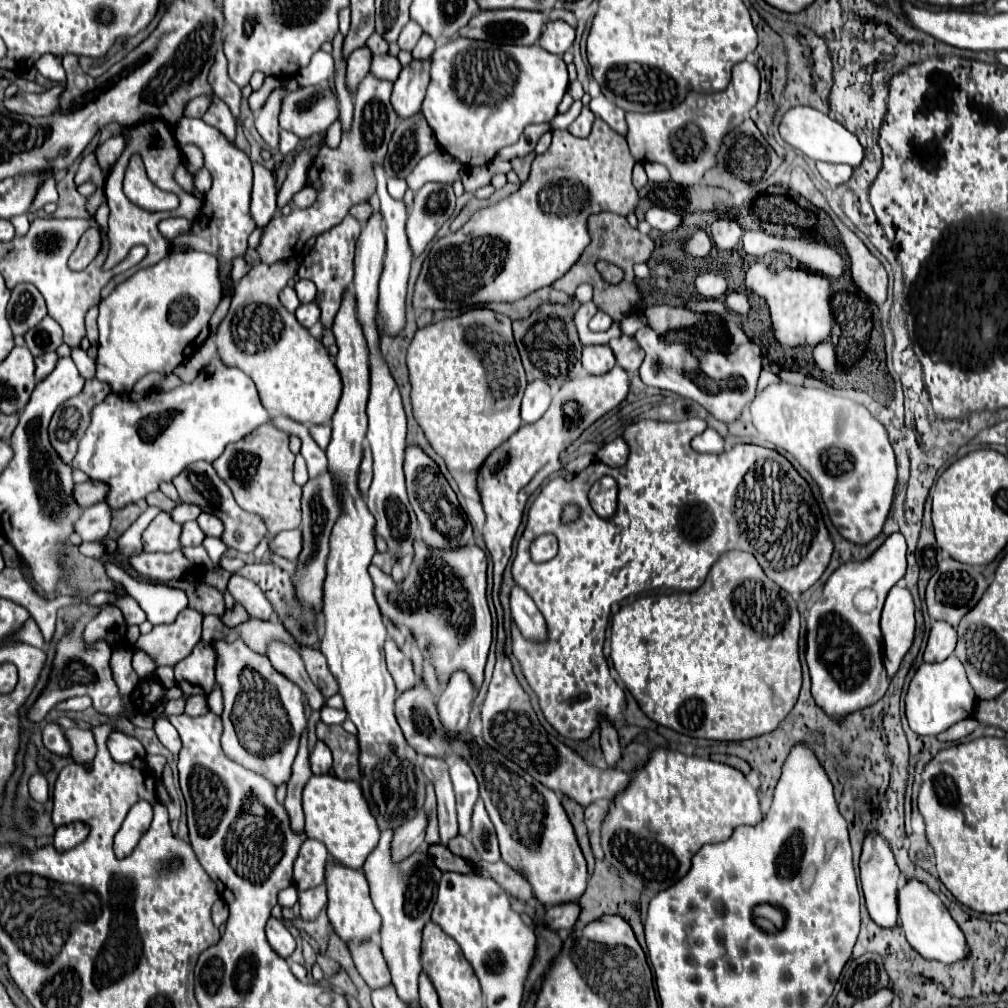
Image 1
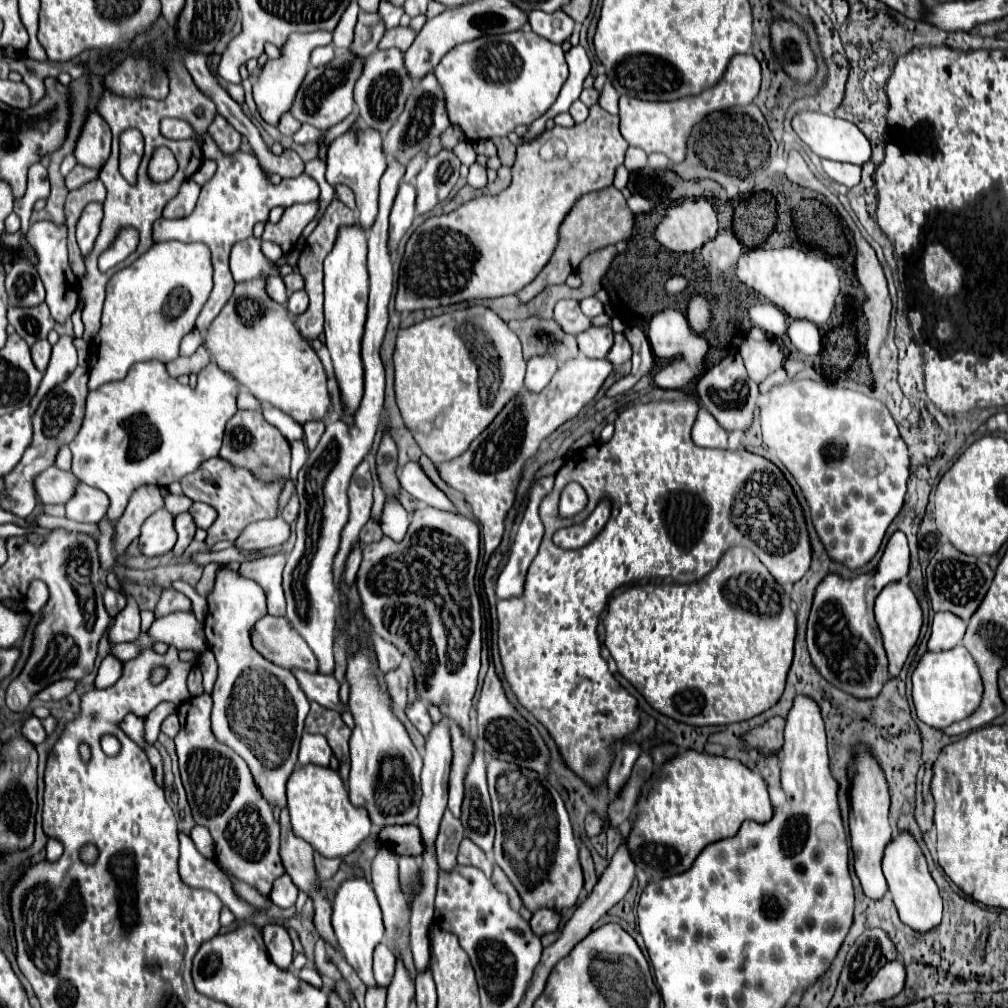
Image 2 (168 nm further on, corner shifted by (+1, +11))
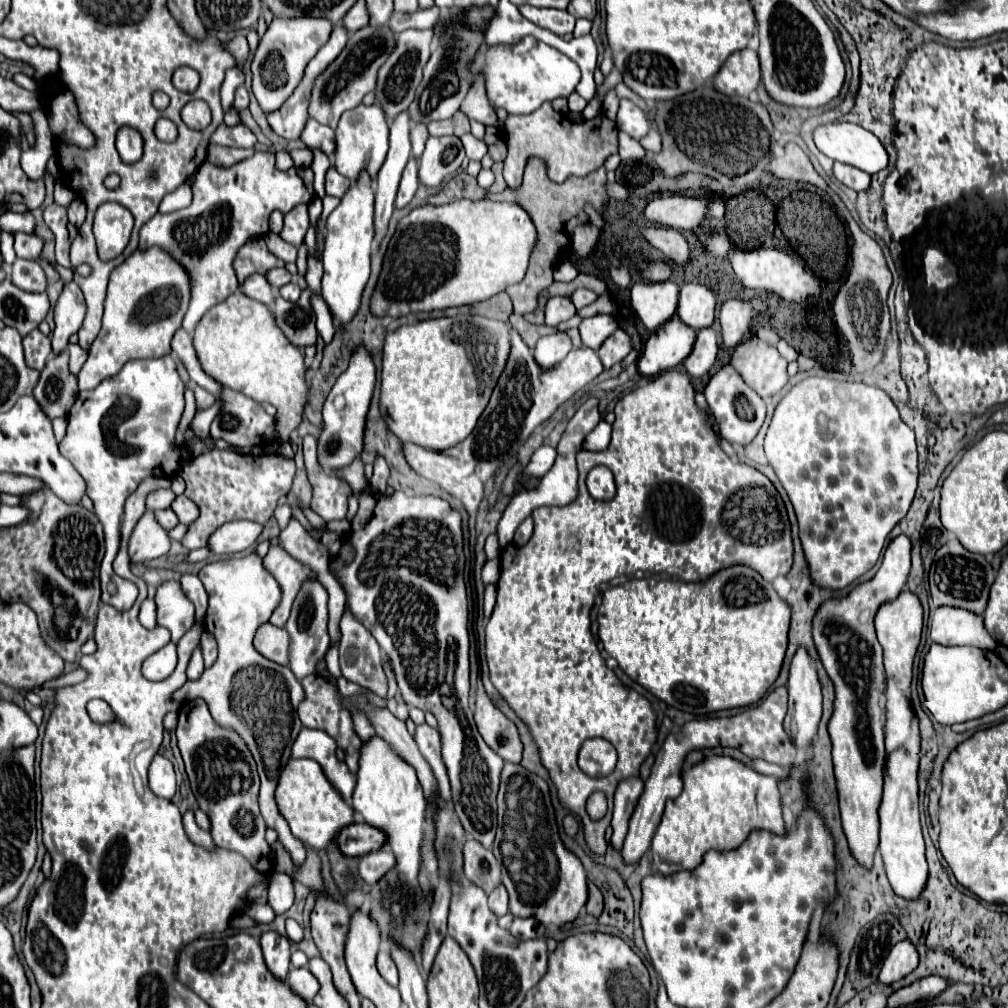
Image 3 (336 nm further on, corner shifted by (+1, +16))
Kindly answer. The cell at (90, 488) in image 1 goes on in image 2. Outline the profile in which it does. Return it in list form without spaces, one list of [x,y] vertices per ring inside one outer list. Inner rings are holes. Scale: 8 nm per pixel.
[[[48,467],[36,477],[36,495],[42,503],[52,505],[66,505],[76,491],[80,479],[72,475],[72,471],[62,471],[58,467]]]

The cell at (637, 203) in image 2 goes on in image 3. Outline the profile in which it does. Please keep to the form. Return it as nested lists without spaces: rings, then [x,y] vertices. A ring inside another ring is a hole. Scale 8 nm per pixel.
[[[608,182],[606,192],[608,192],[610,198],[616,198],[616,200],[626,200],[628,198],[628,190],[618,182]]]

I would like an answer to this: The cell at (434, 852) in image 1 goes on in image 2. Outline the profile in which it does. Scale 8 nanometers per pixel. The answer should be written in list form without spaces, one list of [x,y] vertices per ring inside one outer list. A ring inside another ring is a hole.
[[[396,825],[384,827],[380,831],[380,841],[390,841],[398,855],[424,855],[424,843],[420,837],[420,829],[416,825]]]

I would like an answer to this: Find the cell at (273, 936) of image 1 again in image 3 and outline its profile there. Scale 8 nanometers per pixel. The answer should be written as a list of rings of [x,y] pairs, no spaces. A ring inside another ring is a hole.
[[[264,932],[260,946],[268,970],[284,982],[290,968],[290,940],[286,936],[280,936],[278,932]]]

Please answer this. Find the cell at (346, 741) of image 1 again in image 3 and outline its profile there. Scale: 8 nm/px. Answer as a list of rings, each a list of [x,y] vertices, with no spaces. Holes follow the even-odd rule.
[[[310,674],[310,676],[302,678],[300,684],[304,688],[304,700],[298,706],[298,716],[300,716],[302,724],[306,728],[316,728],[316,730],[328,732],[338,742],[338,746],[344,750],[346,764],[348,764],[350,772],[356,774],[358,772],[358,760],[360,760],[360,744],[362,744],[362,740],[352,730],[350,712],[344,708],[344,702],[342,702],[342,698],[340,698],[340,694],[336,690],[336,684],[328,682],[320,674]]]

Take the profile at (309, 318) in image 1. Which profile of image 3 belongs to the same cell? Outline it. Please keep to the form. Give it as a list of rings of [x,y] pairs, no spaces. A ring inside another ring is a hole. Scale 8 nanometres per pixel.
[[[288,282],[284,288],[280,288],[280,296],[284,300],[290,300],[290,302],[296,302],[300,298],[300,286],[296,282]]]

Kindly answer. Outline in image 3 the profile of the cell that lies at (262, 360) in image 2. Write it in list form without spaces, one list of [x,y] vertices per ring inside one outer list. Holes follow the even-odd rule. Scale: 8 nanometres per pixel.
[[[236,292],[202,316],[192,340],[200,366],[210,378],[260,404],[270,402],[276,406],[276,442],[286,442],[290,432],[298,428],[302,420],[308,392],[304,380],[306,368],[302,350],[292,346],[280,332],[270,308]]]

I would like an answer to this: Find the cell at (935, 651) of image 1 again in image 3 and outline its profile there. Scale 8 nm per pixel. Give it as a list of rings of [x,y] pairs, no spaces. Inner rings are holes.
[[[940,606],[932,612],[928,626],[930,626],[930,638],[936,644],[944,646],[970,644],[984,650],[994,650],[998,646],[996,640],[988,636],[984,628],[984,618],[964,608]]]

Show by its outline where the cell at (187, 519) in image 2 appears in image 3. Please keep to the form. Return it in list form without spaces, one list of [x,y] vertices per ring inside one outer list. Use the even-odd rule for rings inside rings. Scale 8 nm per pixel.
[[[170,508],[160,510],[160,512],[154,512],[154,516],[156,516],[156,522],[158,522],[162,528],[166,528],[166,530],[170,530],[170,528],[174,528],[174,526],[178,524],[178,518],[176,518],[176,514],[174,514]]]

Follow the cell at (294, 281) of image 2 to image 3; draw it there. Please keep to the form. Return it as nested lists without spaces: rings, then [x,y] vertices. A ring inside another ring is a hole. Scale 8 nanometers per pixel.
[[[272,268],[270,272],[266,272],[266,280],[274,286],[274,288],[280,288],[284,284],[288,284],[292,280],[290,272],[286,268]]]

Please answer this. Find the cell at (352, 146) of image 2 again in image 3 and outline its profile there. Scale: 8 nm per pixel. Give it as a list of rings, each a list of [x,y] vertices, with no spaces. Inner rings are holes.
[[[360,104],[358,108],[344,112],[336,128],[336,142],[338,142],[338,148],[334,152],[334,166],[340,174],[344,174],[350,180],[356,180],[358,174],[364,168],[368,168],[370,176],[374,178],[388,152],[388,122],[380,104],[372,104],[372,106]]]

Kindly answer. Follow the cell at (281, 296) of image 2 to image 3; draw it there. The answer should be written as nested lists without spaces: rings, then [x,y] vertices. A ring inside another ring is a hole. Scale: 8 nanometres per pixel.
[[[252,274],[248,276],[242,284],[240,284],[240,292],[244,292],[248,298],[258,300],[266,306],[274,304],[274,292],[272,286],[268,284],[268,280],[262,274]]]

